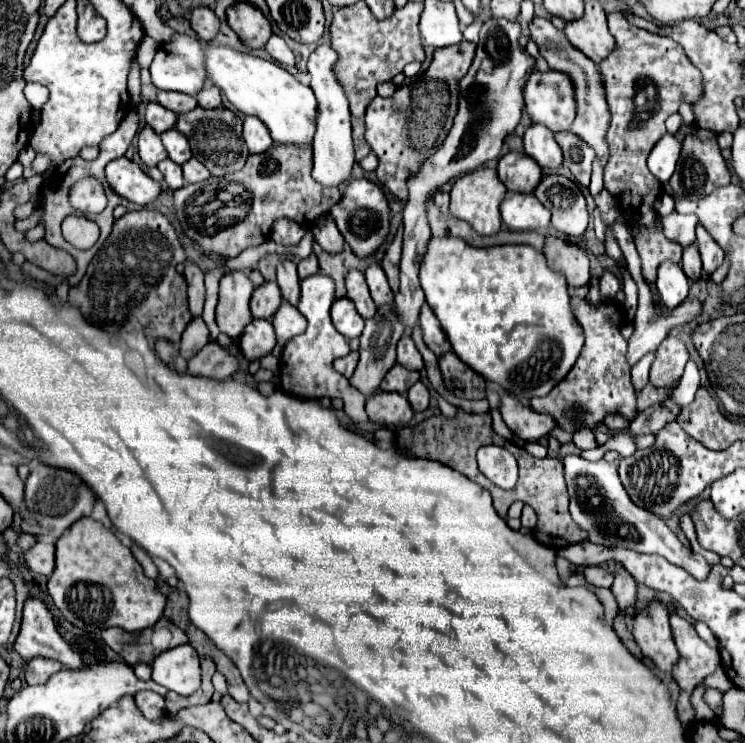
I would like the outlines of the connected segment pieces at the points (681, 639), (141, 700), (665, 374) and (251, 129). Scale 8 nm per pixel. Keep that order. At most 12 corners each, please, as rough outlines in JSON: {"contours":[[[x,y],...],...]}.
{"contours":[[[672,614],[680,660],[672,677],[681,691],[680,722],[696,721],[692,692],[720,668],[720,654],[688,620]],[[138,692],[134,698],[146,720],[166,716],[164,698],[156,692]],[[676,334],[658,346],[650,368],[656,386],[680,380],[690,354]],[[256,116],[244,118],[244,140],[252,154],[272,146],[268,128]]]}

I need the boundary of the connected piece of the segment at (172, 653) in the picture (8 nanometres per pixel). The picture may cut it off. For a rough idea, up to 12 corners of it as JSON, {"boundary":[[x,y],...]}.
{"boundary":[[190,644],[152,662],[152,680],[176,694],[200,686],[200,658]]}

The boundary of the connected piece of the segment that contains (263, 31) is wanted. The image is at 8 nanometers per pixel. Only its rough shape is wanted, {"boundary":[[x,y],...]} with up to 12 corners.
{"boundary":[[248,2],[226,10],[228,26],[248,48],[262,48],[270,22]]}

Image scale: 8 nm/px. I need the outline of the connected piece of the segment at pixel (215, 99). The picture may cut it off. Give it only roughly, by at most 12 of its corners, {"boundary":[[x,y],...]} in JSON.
{"boundary":[[206,84],[196,94],[198,106],[222,106],[222,92],[214,84]]}

